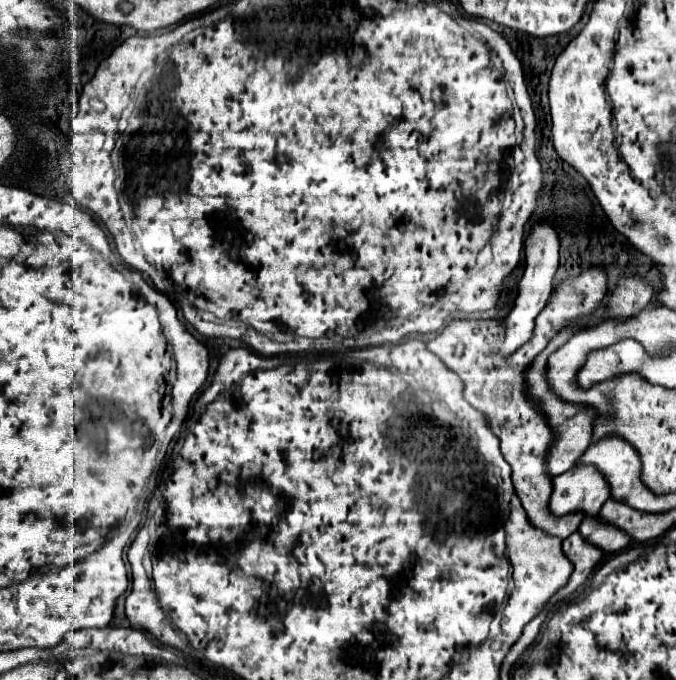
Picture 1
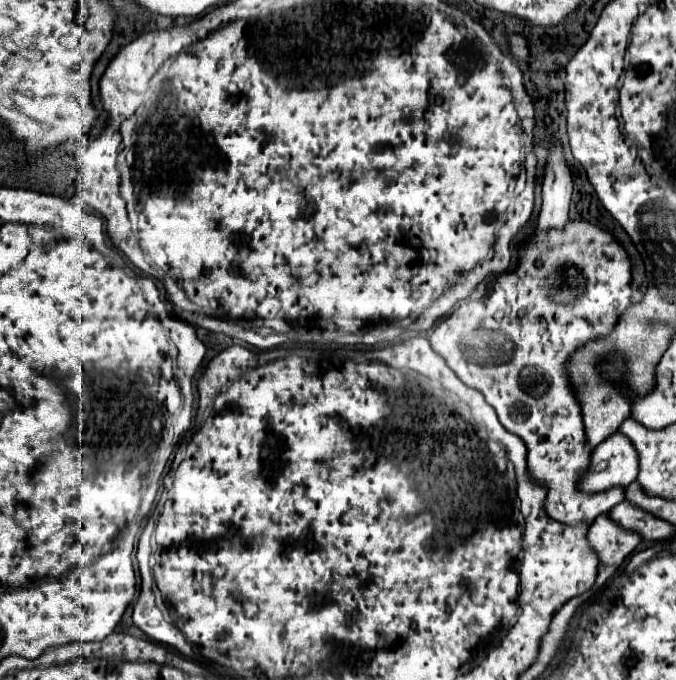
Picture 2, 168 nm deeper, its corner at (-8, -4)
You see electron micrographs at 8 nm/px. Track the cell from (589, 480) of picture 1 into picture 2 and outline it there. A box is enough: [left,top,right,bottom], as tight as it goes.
[580,431,638,493]

